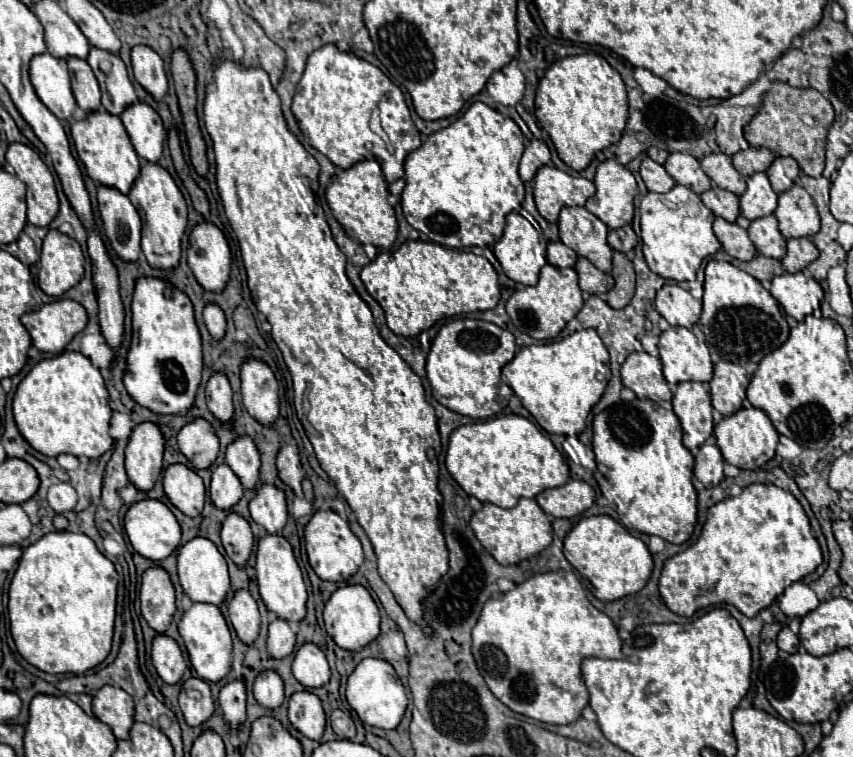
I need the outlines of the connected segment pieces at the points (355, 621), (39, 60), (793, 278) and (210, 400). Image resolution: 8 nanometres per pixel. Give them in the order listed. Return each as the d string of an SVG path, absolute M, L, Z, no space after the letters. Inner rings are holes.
M344 585L338 587L324 607L324 623L328 635L334 639L334 643L348 651L358 651L364 645L368 645L372 639L378 637L381 626L381 616L372 595L362 585Z
M34 55L30 61L30 81L42 103L48 103L52 111L59 111L59 120L68 121L77 105L70 85L70 73L64 59L50 55ZM65 103L65 105L58 105Z
M782 273L774 277L770 293L784 307L786 315L792 315L796 321L812 315L824 297L820 283L804 273Z
M214 371L206 385L206 403L208 409L220 419L220 421L232 421L234 407L232 407L232 389L230 381L224 373Z

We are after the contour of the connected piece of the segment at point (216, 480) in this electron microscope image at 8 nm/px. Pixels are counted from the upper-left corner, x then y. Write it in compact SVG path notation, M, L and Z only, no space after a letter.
M222 463L214 467L212 483L210 483L210 499L218 509L224 509L224 511L232 509L240 501L242 493L244 493L244 487L238 475L230 471L230 465Z

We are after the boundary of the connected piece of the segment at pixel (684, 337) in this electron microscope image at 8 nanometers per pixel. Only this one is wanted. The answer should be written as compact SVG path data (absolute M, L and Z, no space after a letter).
M670 327L660 335L658 349L664 377L670 385L678 385L682 381L708 383L712 379L710 351L690 329Z

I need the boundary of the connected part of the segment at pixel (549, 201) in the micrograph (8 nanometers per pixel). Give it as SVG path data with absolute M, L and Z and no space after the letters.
M544 165L538 169L534 179L534 201L538 213L550 221L558 221L558 213L562 207L576 207L584 205L596 193L592 181L581 176L572 176L554 165Z

